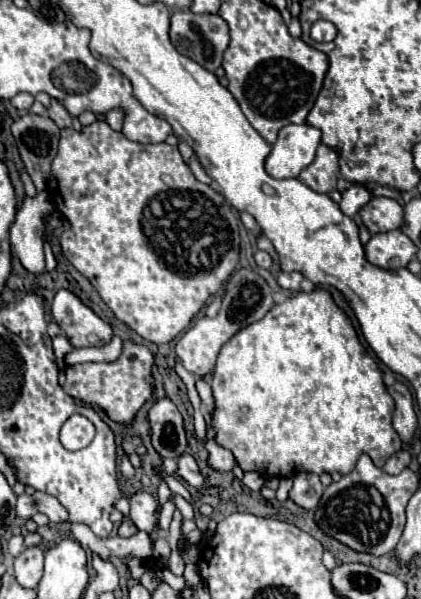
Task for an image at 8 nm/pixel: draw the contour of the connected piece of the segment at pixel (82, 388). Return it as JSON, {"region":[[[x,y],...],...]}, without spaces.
{"region":[[[124,341],[122,355],[112,363],[82,363],[82,365],[66,367],[66,383],[62,385],[62,389],[86,405],[94,403],[102,407],[114,421],[126,425],[130,423],[134,413],[144,405],[144,401],[150,397],[152,363],[154,357],[148,351],[148,347]]]}

